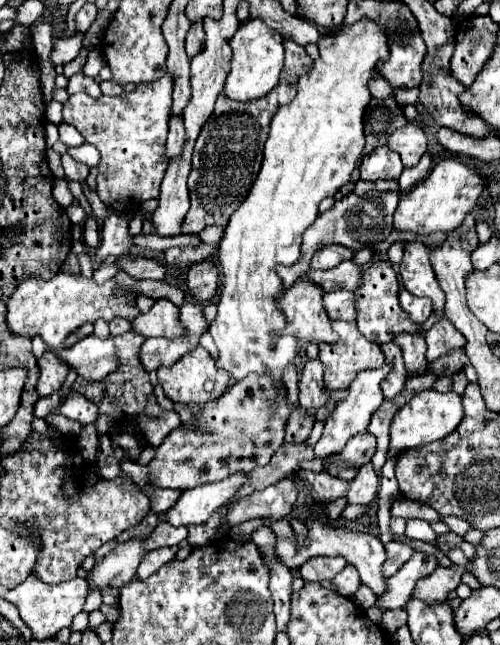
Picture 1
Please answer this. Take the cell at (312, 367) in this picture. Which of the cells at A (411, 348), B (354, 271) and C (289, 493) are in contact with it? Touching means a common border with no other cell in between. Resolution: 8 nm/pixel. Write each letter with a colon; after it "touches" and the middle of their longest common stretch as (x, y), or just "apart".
A: apart
B: apart
C: apart

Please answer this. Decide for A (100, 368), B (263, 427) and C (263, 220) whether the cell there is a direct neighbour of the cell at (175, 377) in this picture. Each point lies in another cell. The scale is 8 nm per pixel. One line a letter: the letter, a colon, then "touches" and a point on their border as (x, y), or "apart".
A: apart
B: touches (219, 397)
C: touches (223, 369)

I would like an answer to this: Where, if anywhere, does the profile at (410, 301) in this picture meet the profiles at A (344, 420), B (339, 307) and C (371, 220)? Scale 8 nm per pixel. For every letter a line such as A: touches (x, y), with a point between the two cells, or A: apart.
A: apart
B: apart
C: apart

